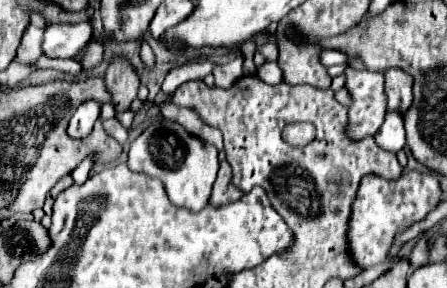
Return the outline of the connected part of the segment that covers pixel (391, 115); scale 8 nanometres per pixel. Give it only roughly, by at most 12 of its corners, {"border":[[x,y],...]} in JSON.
{"border":[[388,111],[374,135],[378,147],[398,153],[406,143],[402,113]]}

